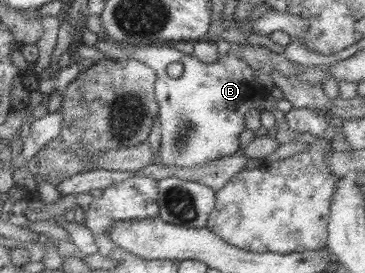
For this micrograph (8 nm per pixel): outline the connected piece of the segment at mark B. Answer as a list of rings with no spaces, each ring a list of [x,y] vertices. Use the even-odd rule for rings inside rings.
[[[133,45],[121,47],[129,58],[136,59],[155,71],[154,94],[157,100],[160,121],[159,149],[157,163],[167,167],[197,167],[206,162],[215,161],[224,156],[231,156],[239,150],[239,135],[245,129],[245,113],[251,109],[261,111],[261,101],[270,91],[261,86],[253,77],[253,70],[238,57],[235,50],[229,50],[212,62],[203,63],[191,54],[184,54],[169,45]],[[169,63],[181,63],[179,77],[167,75]]]

